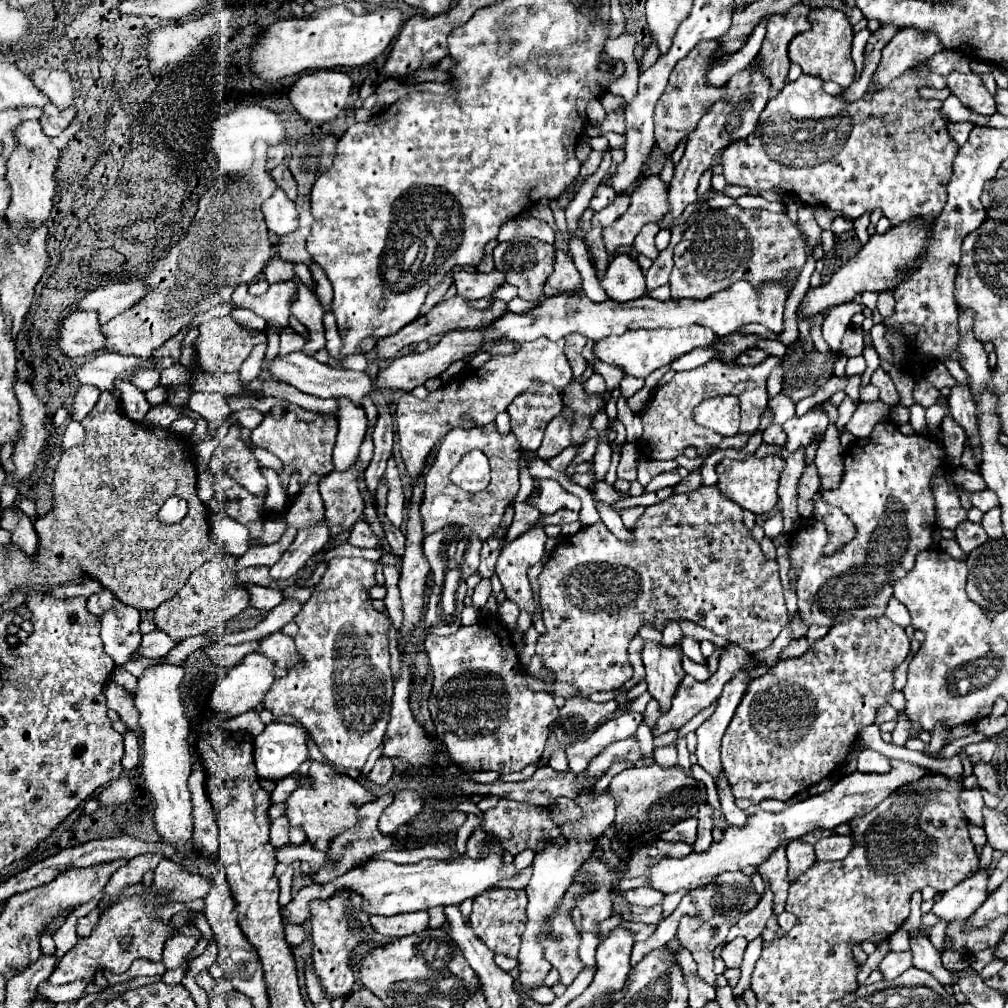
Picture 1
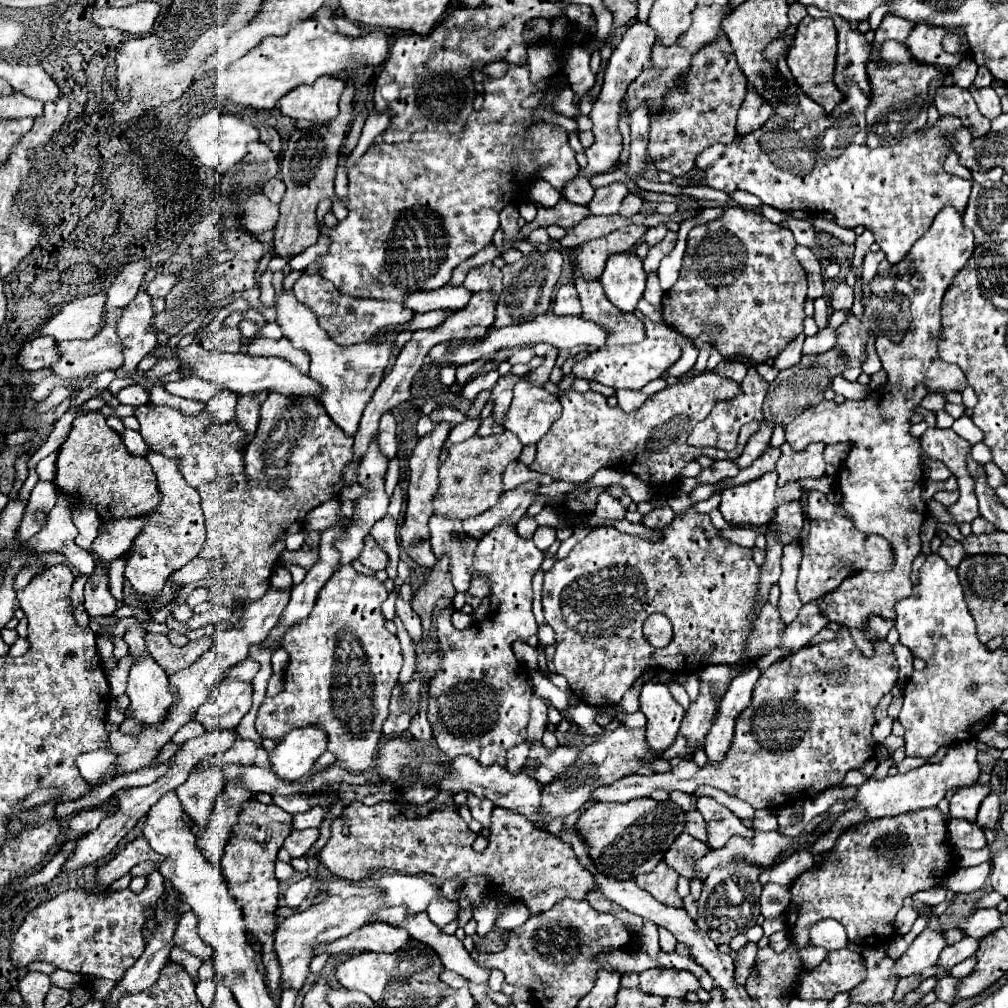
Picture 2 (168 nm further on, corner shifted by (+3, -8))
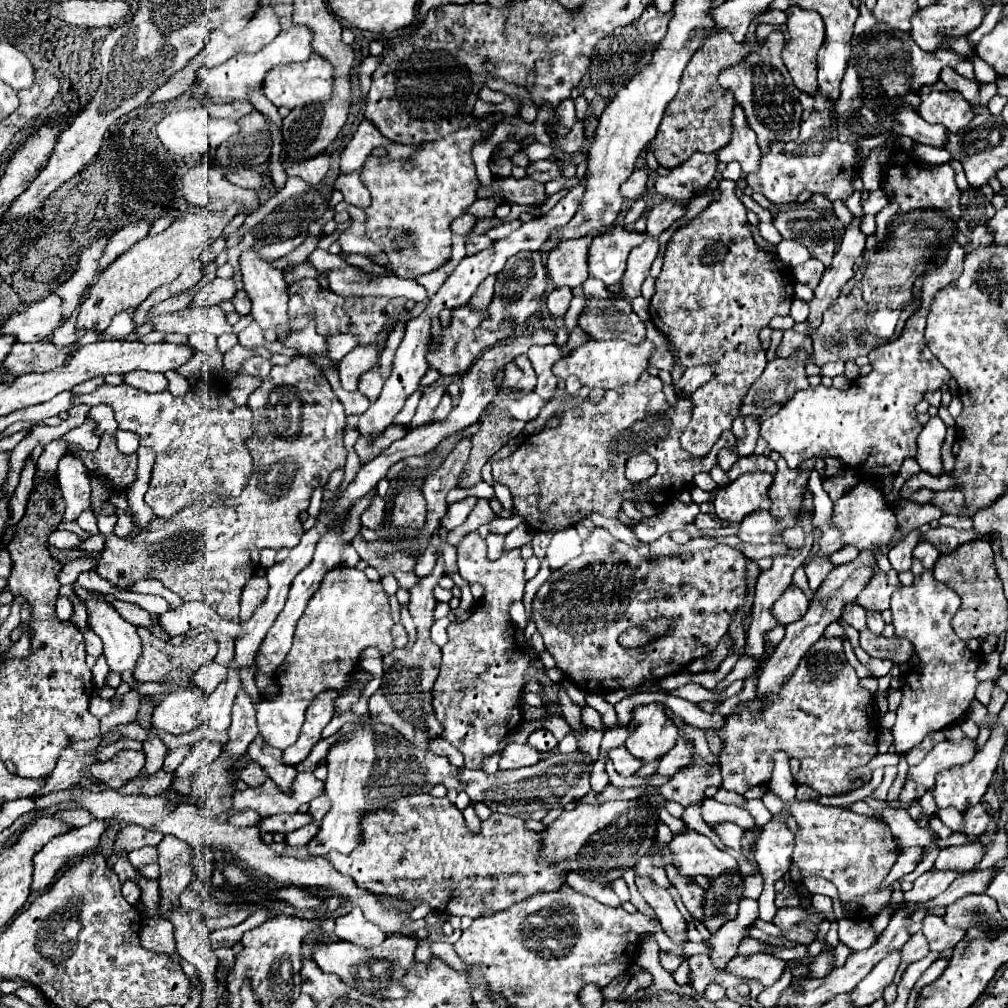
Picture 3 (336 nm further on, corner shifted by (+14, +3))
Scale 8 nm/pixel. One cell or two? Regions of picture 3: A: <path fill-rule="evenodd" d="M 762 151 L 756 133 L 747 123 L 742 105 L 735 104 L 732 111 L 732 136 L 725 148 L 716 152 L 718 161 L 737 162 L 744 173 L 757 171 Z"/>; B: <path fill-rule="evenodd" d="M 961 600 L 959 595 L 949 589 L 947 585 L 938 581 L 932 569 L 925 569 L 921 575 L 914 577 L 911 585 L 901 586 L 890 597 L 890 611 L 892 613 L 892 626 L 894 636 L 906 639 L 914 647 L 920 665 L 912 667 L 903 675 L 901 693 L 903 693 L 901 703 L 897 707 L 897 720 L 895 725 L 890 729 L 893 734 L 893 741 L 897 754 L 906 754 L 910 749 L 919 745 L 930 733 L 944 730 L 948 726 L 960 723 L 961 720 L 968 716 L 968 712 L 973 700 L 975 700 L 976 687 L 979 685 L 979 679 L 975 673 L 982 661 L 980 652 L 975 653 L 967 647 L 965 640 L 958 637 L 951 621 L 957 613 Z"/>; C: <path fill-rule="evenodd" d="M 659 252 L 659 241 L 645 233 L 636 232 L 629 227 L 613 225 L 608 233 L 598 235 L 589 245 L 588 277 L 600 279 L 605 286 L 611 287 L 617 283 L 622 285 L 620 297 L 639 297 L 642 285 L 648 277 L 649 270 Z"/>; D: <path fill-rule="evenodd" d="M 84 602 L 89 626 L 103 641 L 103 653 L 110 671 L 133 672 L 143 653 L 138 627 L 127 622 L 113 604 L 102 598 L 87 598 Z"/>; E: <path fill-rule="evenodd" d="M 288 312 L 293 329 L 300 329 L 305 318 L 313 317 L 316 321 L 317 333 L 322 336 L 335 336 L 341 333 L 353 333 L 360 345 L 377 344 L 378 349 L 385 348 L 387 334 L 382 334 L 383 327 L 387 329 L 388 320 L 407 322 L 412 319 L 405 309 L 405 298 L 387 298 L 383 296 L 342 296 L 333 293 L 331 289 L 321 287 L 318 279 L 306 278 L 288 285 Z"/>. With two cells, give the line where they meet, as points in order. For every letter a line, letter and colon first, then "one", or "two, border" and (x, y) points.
A: one
B: one
C: two, border (647, 236), (629, 252), (620, 282)
D: one
E: one

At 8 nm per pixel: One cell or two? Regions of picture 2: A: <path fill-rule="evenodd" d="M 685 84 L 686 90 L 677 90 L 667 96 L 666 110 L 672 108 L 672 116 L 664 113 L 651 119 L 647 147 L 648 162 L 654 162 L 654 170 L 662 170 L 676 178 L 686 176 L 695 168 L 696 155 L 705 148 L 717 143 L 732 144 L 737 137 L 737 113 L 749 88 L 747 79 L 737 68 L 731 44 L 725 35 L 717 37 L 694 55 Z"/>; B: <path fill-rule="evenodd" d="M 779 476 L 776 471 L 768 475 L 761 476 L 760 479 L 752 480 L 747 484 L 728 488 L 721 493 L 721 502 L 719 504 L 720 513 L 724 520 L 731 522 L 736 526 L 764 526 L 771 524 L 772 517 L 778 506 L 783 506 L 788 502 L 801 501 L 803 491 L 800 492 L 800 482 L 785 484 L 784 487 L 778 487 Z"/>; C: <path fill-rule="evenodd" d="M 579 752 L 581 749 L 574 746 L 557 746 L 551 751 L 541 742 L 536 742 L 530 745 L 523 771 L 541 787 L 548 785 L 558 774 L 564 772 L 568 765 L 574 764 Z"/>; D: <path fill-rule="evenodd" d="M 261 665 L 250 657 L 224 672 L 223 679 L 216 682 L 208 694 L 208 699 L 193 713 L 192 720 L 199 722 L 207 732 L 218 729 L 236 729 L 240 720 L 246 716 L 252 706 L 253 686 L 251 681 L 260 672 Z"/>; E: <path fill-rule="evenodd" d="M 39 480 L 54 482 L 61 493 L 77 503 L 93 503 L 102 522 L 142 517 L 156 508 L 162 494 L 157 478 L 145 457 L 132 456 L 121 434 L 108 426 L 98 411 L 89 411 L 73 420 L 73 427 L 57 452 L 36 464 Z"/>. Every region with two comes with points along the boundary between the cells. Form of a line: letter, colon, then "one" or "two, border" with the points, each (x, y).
A: one
B: one
C: one
D: two, border (223, 679), (235, 678), (250, 683)
E: two, border (57, 451), (55, 466), (54, 480)

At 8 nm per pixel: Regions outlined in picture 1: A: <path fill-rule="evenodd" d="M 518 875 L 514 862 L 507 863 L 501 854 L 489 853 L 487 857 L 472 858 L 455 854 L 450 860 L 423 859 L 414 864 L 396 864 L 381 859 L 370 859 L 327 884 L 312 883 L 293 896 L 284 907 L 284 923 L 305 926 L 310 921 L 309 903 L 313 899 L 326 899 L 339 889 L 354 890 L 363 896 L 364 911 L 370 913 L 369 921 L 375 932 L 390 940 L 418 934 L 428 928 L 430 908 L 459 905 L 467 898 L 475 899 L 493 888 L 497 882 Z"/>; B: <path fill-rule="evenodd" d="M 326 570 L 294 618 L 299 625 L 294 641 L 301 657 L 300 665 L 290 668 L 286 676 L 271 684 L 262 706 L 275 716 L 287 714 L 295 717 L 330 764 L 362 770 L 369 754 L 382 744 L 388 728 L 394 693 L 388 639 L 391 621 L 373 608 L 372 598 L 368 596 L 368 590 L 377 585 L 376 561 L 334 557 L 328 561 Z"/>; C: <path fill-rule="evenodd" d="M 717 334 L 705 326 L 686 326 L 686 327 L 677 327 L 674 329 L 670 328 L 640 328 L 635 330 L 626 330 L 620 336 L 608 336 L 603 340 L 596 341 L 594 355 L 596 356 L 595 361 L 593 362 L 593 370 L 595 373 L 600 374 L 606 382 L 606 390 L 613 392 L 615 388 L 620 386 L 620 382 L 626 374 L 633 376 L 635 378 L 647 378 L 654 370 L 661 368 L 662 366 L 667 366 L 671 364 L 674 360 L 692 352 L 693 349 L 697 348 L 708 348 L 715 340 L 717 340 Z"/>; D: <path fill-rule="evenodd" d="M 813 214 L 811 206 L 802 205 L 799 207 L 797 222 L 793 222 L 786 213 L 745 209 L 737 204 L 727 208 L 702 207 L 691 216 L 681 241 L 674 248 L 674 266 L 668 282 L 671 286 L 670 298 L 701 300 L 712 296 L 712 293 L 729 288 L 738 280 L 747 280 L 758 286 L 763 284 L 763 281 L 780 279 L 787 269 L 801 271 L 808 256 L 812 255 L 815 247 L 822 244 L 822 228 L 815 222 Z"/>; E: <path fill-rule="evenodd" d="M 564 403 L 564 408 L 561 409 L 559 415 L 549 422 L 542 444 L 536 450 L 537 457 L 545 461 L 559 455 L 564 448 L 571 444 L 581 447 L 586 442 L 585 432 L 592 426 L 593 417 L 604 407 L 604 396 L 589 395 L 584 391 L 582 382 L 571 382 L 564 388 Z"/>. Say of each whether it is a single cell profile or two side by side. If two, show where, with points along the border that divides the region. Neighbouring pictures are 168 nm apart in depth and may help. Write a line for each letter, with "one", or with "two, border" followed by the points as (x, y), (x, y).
A: two, border (427, 911), (417, 910), (394, 913), (392, 915), (370, 915)
B: one
C: two, border (596, 359), (618, 365), (625, 374)
D: one
E: two, border (565, 404), (571, 409), (570, 438), (572, 443)

